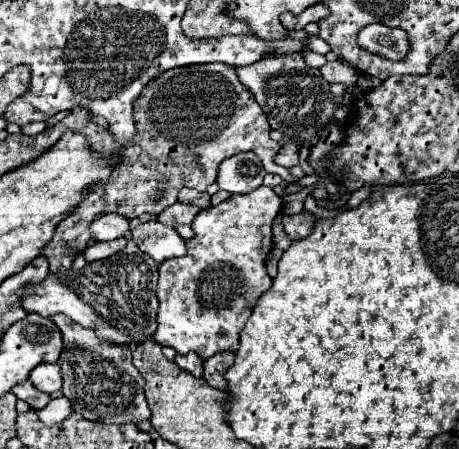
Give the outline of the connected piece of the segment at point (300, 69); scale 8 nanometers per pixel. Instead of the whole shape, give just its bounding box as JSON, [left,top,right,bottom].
[236,54,336,144]

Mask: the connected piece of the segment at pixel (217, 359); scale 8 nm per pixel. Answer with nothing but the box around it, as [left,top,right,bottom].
[202,350,234,390]

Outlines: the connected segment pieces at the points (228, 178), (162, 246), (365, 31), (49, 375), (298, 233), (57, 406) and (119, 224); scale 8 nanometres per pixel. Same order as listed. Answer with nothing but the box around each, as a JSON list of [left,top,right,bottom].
[[218,152,266,194],[132,220,186,264],[358,24,410,60],[30,364,62,394],[284,212,316,240],[38,396,72,426],[90,214,130,240]]

